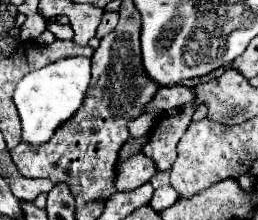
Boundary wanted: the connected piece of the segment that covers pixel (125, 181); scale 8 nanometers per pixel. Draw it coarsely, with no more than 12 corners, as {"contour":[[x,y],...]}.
{"contour":[[142,153],[118,165],[116,189],[138,189],[156,175]]}

